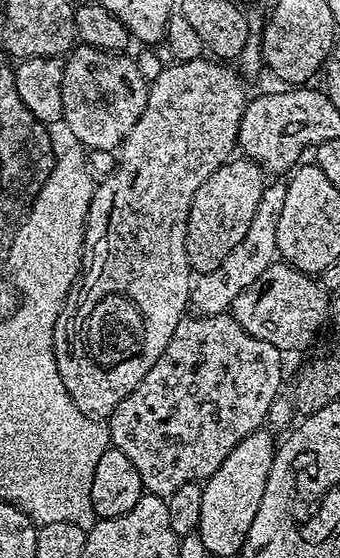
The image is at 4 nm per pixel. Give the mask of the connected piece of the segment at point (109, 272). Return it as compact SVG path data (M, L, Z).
M199 59L172 63L169 69L164 69L156 78L154 76L151 78L148 90L148 105L142 111L138 123L134 123L128 138L120 146L116 169L113 170L111 176L105 176L99 182L98 192L94 197L97 206L112 205L108 209L108 222L104 225L104 234L96 241L97 253L92 257L93 269L89 273L87 270L83 274L82 284L69 296L60 314L60 320L56 323L54 334L56 366L60 372L62 383L66 387L68 394L74 399L76 406L88 417L97 419L111 417L114 407L118 407L118 403L122 403L122 399L126 399L126 395L130 395L130 391L134 391L138 387L138 383L142 383L146 371L150 371L150 367L154 367L154 363L158 363L158 359L166 351L166 347L178 327L180 318L185 316L186 310L190 305L190 290L194 284L194 277L188 268L188 256L186 255L188 212L198 187L202 187L202 183L206 183L206 179L210 179L213 171L219 169L221 165L225 164L235 154L232 152L237 152L240 139L240 120L250 100L250 93L244 90L244 85L240 82L241 74L239 72L236 74L234 70L227 69L224 66L227 64L221 63L219 60L206 60Z

